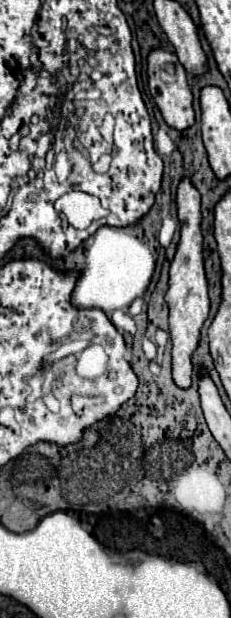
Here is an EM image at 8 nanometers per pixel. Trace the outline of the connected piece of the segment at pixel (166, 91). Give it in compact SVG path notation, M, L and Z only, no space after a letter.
M155 48L147 56L147 78L149 78L149 92L159 106L165 122L177 130L185 130L195 122L193 112L193 94L187 82L187 72L181 66L179 58L173 52L165 52L161 48Z

